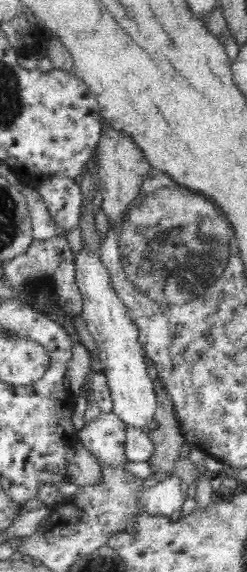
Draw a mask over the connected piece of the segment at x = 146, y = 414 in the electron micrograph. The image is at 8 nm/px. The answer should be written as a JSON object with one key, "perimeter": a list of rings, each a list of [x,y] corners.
{"perimeter":[[[83,246],[75,255],[75,266],[76,284],[83,299],[81,315],[99,347],[100,364],[113,399],[113,412],[127,427],[143,430],[155,419],[157,397],[151,375],[146,371],[145,354],[138,339],[137,327],[110,287],[108,272],[105,271],[99,255],[86,251]]]}

